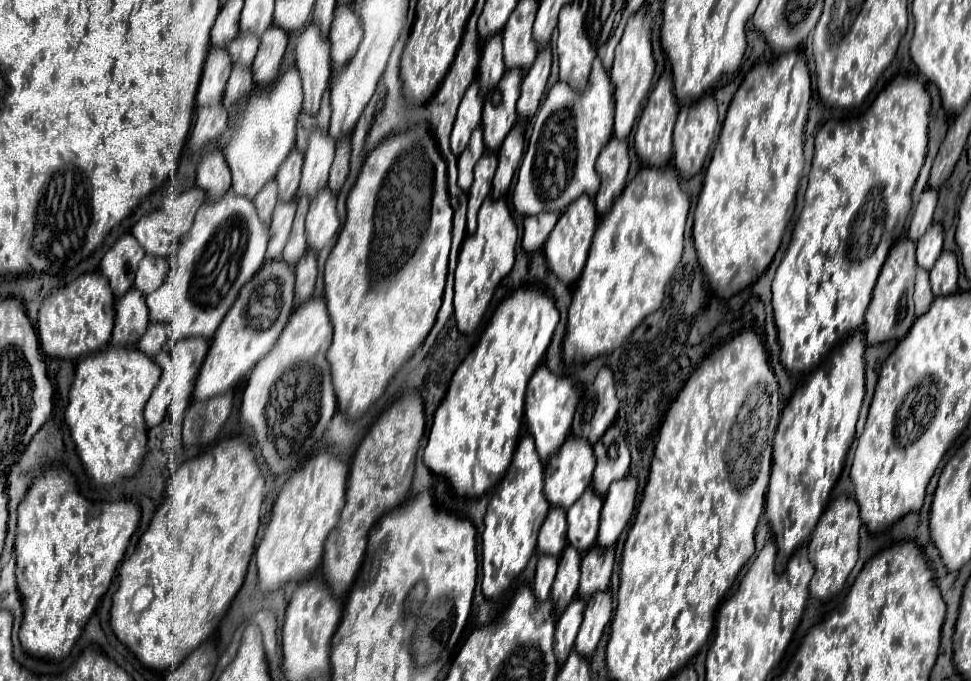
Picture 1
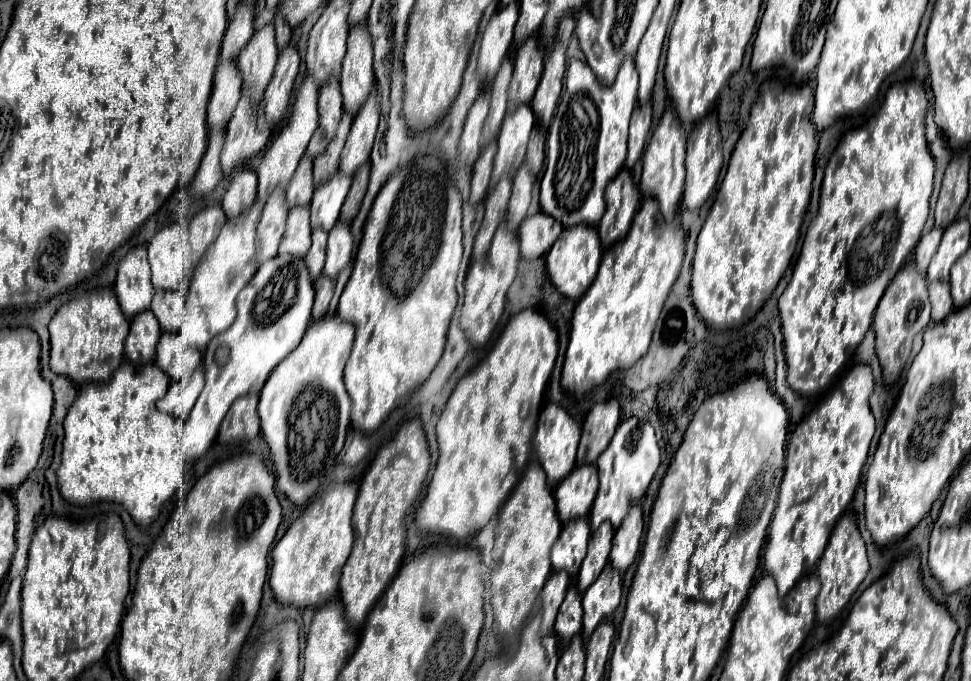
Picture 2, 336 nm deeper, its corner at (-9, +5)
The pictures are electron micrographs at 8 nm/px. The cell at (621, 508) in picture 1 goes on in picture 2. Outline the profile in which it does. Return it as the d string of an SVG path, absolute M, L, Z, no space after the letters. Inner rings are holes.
M633 506L623 524L615 532L613 548L609 555L611 566L621 574L635 562L643 536L643 512L641 506Z

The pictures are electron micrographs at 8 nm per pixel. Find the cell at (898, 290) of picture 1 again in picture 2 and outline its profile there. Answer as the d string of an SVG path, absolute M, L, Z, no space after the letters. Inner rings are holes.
M907 264L887 286L873 316L875 352L883 368L883 382L887 386L897 382L897 378L901 376L901 370L905 368L907 358L911 354L913 338L929 324L929 320L931 320L931 304L927 296L927 280L915 270L913 264Z

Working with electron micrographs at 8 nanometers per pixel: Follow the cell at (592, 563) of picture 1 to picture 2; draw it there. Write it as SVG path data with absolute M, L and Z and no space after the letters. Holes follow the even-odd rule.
M607 564L607 568L601 572L599 580L591 584L591 588L583 594L583 640L587 642L591 632L597 628L599 622L609 618L615 608L621 602L621 574Z

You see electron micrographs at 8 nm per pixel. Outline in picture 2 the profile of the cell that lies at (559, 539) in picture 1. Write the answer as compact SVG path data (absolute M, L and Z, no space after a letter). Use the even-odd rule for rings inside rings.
M587 518L571 520L563 526L559 540L551 550L553 572L567 572L569 580L575 582L579 566L587 554L587 542L591 536L591 528Z

